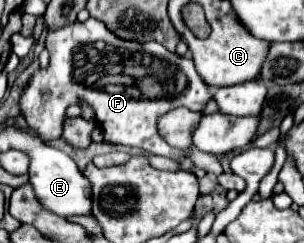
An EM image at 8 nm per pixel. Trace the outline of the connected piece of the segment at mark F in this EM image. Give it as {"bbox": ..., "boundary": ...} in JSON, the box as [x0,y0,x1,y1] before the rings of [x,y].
{"bbox":[19,18,213,158],"boundary":[[[89,18],[87,22],[73,22],[63,26],[61,30],[49,32],[47,42],[49,50],[49,64],[45,68],[37,68],[27,84],[23,86],[19,106],[21,116],[25,118],[27,126],[44,142],[58,139],[62,136],[65,110],[71,104],[89,104],[95,110],[95,120],[99,122],[99,128],[107,134],[105,140],[113,144],[123,146],[137,146],[141,150],[161,154],[165,158],[189,158],[187,148],[171,148],[163,136],[157,132],[157,120],[159,116],[167,114],[171,108],[185,106],[189,110],[203,110],[209,100],[213,100],[211,88],[201,80],[201,76],[195,70],[195,64],[191,58],[179,56],[175,52],[167,52],[163,44],[159,42],[135,42],[135,40],[123,40],[115,36],[101,20]]]}

